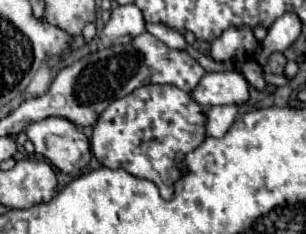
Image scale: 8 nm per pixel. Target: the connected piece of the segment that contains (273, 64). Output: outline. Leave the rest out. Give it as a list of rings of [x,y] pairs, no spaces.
[[[273,53],[273,55],[267,59],[267,63],[265,63],[265,71],[267,71],[267,73],[281,75],[285,63],[287,63],[287,59],[283,57],[283,53]]]

